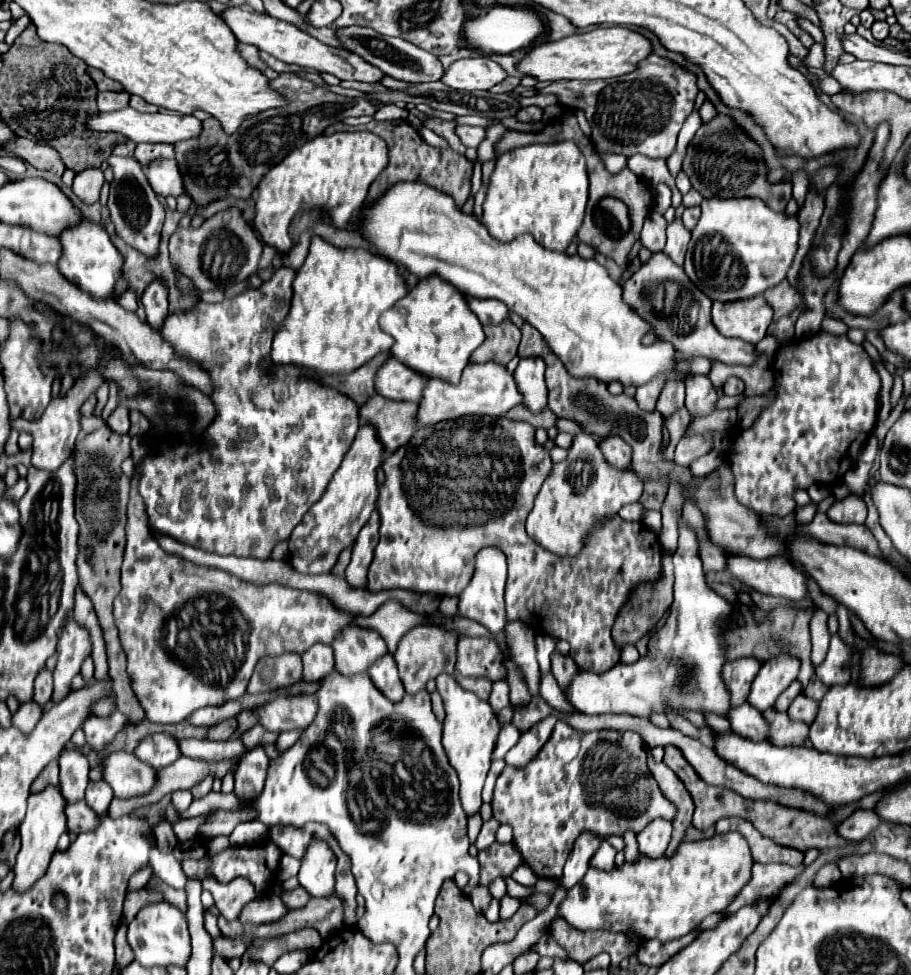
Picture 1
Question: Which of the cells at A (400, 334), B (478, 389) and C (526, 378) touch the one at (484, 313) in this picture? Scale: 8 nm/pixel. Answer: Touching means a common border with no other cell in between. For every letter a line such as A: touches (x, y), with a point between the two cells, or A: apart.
A: touches (473, 311)
B: apart
C: apart

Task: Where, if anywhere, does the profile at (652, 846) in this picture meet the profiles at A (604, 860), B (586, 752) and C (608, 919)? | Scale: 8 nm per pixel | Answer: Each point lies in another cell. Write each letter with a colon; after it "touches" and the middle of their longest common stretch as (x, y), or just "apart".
A: apart
B: touches (651, 820)
C: touches (649, 856)

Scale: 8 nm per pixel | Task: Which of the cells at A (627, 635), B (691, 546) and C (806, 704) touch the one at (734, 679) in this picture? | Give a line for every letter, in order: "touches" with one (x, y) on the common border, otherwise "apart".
A: apart
B: touches (726, 685)
C: apart

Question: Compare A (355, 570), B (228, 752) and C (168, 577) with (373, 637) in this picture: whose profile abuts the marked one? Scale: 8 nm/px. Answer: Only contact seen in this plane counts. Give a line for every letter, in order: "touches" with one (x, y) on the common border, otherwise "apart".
A: apart
B: apart
C: touches (341, 634)

